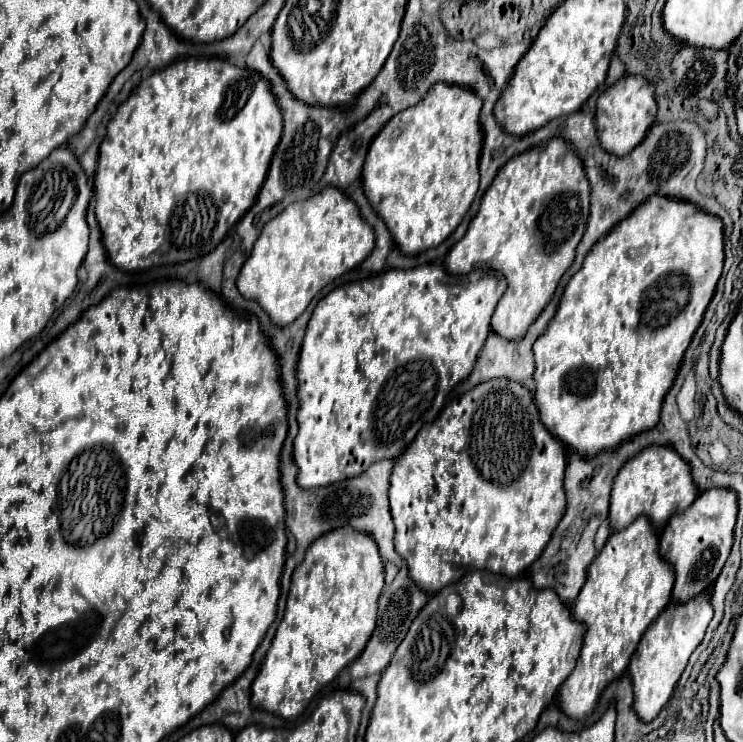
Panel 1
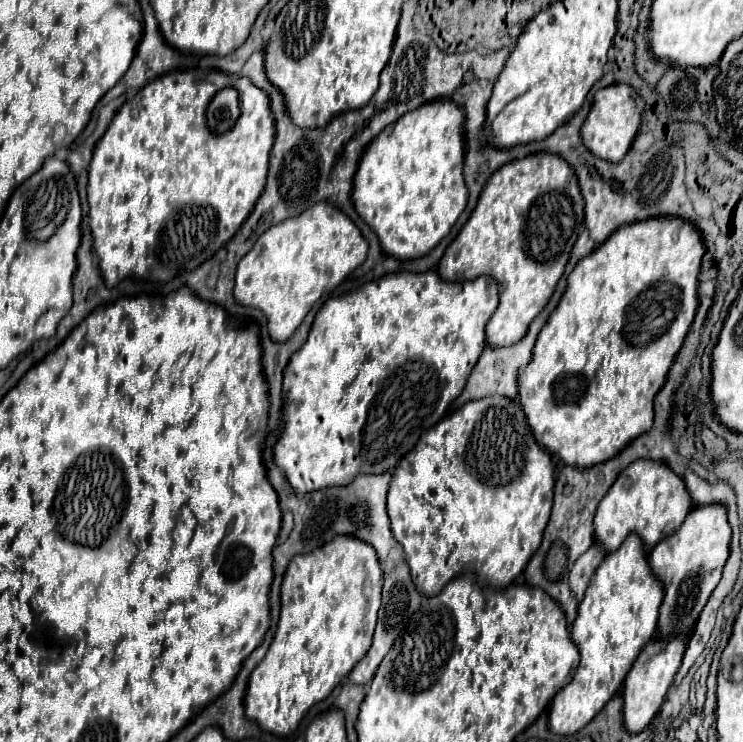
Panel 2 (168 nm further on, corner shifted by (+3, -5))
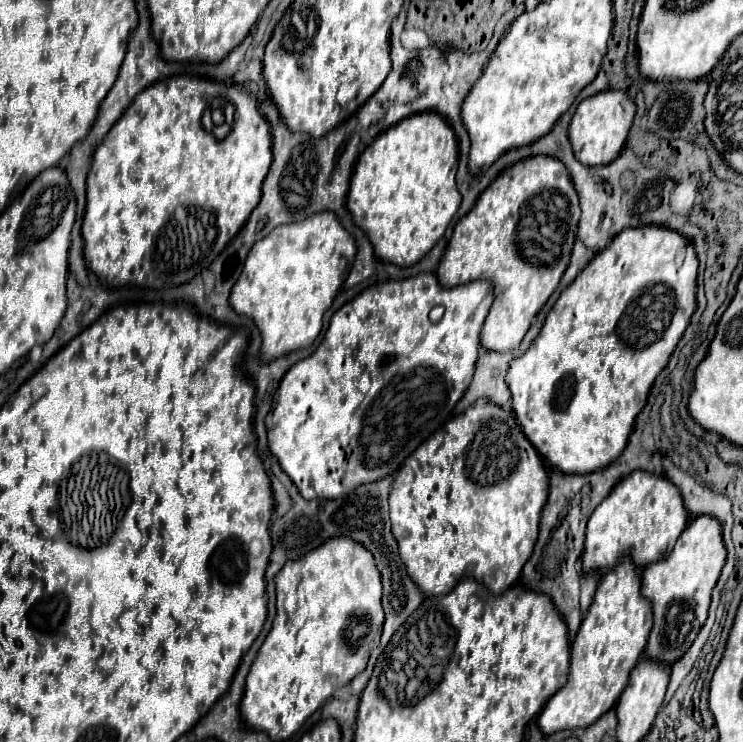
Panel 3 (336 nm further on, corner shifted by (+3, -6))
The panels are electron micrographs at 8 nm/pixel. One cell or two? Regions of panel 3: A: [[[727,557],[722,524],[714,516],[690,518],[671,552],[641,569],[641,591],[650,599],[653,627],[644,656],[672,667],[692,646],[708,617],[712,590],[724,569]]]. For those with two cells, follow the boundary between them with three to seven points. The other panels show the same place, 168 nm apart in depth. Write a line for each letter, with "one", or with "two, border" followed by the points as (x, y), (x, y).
A: one

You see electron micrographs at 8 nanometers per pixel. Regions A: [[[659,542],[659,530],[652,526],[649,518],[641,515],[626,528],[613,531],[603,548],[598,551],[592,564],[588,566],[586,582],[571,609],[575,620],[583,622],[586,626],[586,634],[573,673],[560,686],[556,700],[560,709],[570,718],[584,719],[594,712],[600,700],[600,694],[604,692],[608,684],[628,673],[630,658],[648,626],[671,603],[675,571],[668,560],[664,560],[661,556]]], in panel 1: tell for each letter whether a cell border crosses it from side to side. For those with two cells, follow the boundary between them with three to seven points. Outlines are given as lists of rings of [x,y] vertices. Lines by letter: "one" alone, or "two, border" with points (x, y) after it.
A: one

